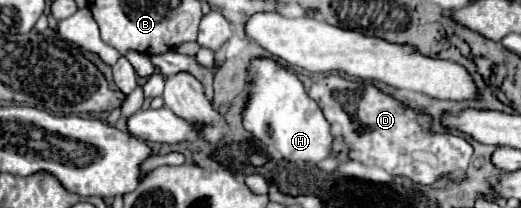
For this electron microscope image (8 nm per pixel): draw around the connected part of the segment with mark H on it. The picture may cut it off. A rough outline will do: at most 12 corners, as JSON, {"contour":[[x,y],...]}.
{"contour":[[251,62],[243,124],[287,162],[337,156],[295,74]]}

